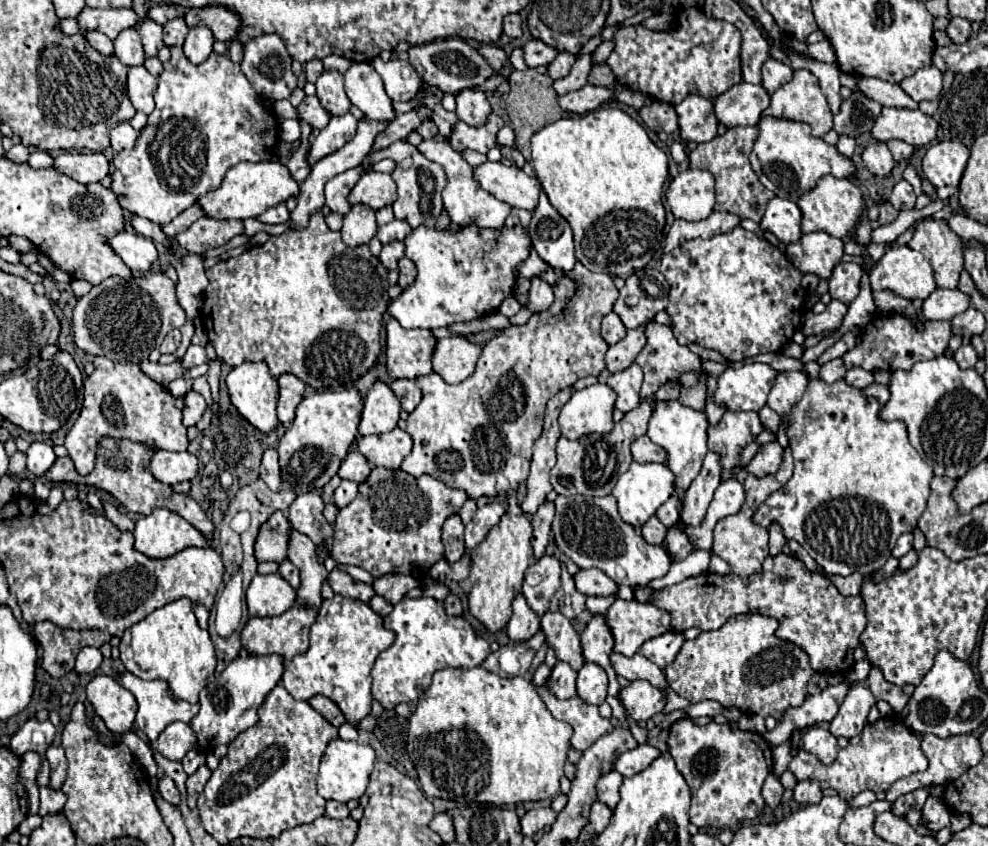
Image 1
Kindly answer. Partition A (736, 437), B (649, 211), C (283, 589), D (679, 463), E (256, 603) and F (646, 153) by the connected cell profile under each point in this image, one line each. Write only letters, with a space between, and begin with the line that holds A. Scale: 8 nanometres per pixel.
A
B F
C E
D

